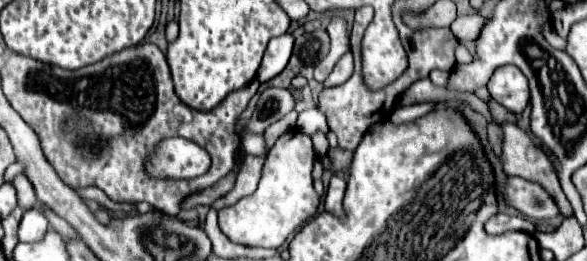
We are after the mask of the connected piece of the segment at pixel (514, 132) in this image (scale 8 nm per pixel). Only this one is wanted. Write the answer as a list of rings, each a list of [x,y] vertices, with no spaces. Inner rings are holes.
[[[500,123],[500,127],[504,133],[500,157],[504,173],[536,181],[548,191],[562,191],[548,155],[514,123]]]

